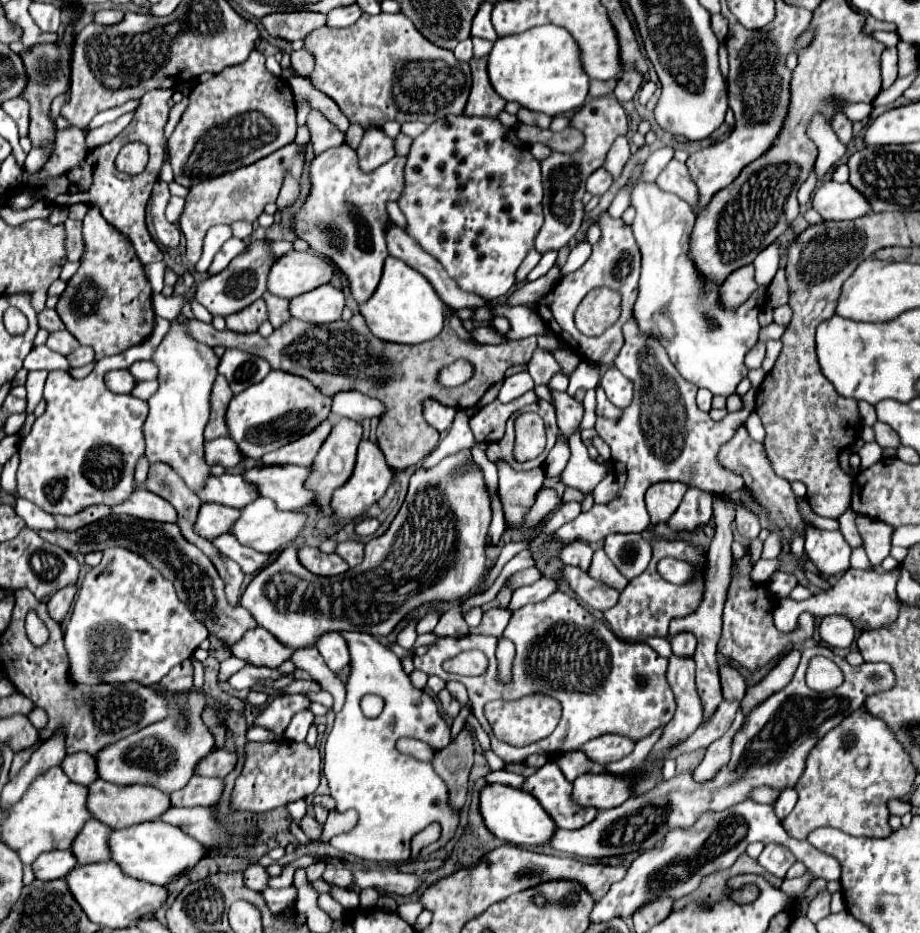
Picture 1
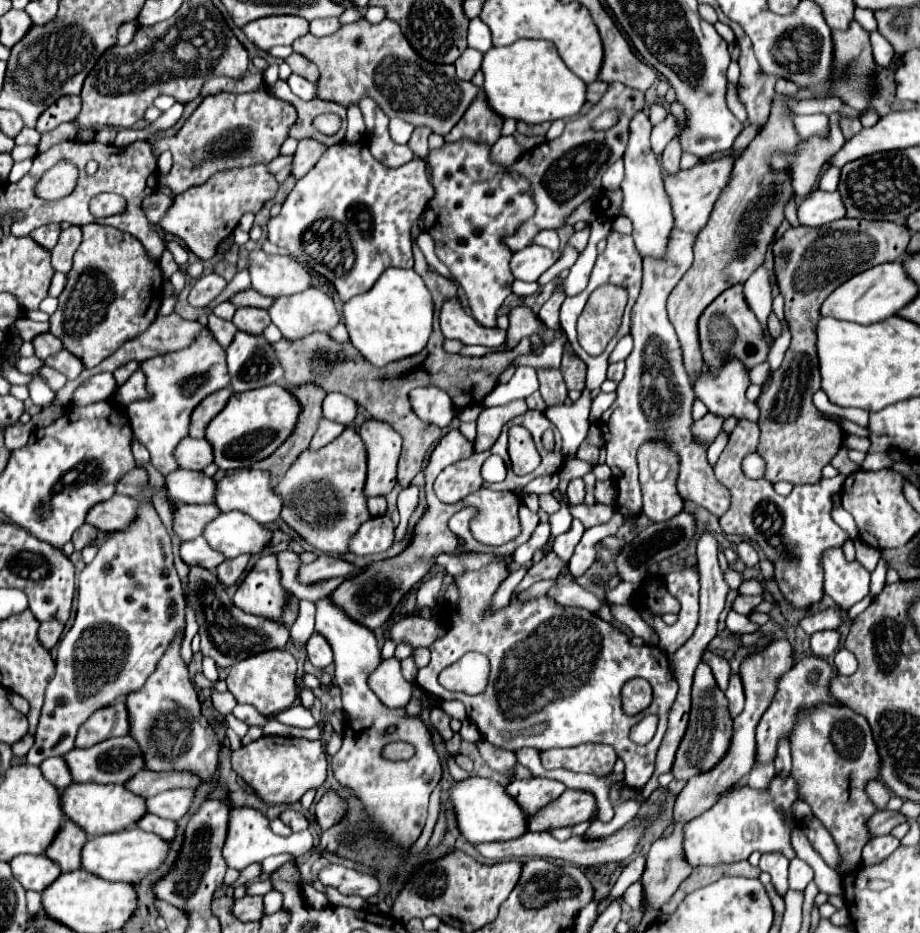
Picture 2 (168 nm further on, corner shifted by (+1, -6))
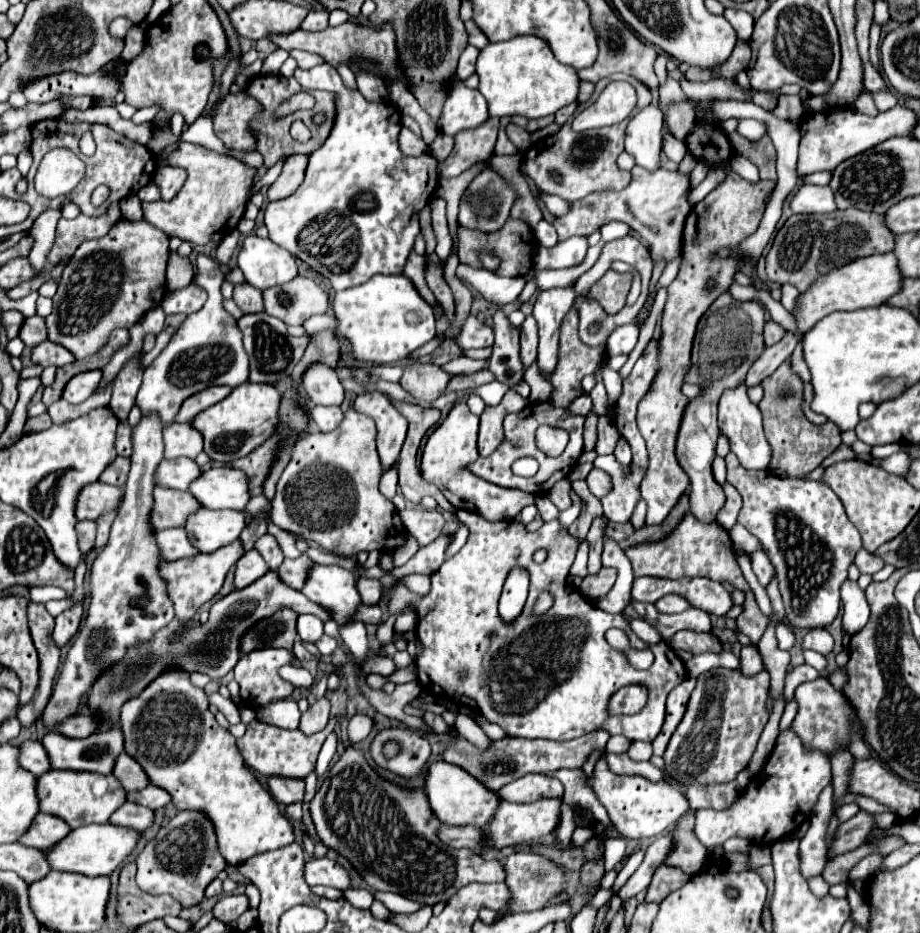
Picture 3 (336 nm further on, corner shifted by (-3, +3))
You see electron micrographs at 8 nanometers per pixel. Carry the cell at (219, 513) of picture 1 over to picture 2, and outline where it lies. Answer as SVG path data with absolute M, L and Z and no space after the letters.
M214 503L208 505L176 505L174 509L174 533L182 539L182 541L190 541L202 535L204 525L210 523L214 517L220 515L218 507Z

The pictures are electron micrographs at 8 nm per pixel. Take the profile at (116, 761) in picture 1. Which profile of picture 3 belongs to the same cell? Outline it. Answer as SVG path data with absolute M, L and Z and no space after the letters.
M120 726L94 732L88 738L66 738L60 732L48 732L42 738L42 744L46 746L46 752L50 754L52 766L58 770L88 770L98 774L112 774L118 756L124 754L124 734Z

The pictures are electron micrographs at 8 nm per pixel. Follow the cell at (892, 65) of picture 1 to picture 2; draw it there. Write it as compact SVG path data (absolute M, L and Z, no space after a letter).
M872 31L870 33L870 43L872 43L872 53L874 53L874 61L888 69L890 63L892 63L892 57L894 57L894 49L890 47L890 43L878 33L878 31Z

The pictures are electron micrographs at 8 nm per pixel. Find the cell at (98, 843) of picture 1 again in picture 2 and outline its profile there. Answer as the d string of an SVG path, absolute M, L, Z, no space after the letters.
M64 819L62 831L58 831L58 837L54 837L54 843L50 843L46 855L54 863L58 863L62 871L76 871L80 869L80 851L86 839L86 833L76 827L76 823Z

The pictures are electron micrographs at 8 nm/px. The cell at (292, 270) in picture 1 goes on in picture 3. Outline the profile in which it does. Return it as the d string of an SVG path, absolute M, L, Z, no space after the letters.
M248 234L238 254L238 266L246 282L258 290L280 286L298 276L298 260L272 240Z

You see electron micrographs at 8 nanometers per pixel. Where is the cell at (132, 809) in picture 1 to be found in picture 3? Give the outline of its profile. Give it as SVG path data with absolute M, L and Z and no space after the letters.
M50 770L50 774L38 776L38 798L42 812L50 812L66 820L72 828L84 824L104 824L126 802L126 790L116 776L104 776L94 772L74 770Z

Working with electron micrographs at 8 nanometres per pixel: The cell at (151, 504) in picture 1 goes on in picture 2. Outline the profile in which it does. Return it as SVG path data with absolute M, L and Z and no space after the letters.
M114 495L114 499L106 499L106 503L96 503L86 513L86 523L98 527L100 533L108 535L130 525L136 517L138 499L126 495Z

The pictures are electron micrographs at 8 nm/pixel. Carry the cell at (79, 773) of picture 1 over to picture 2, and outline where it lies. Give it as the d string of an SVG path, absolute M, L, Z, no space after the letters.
M62 757L44 759L44 761L40 763L40 771L42 771L42 775L44 775L56 789L60 789L60 791L72 783L70 771L68 771L66 763L62 761Z

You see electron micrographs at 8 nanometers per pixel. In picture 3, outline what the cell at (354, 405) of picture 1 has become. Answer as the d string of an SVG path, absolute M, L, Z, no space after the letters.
M324 364L310 366L302 378L302 384L314 406L340 406L346 398L336 372Z

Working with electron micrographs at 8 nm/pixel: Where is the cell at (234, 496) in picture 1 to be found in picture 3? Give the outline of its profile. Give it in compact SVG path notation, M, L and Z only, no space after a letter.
M190 458L162 460L156 470L156 486L174 490L188 490L188 486L202 474L202 468Z

